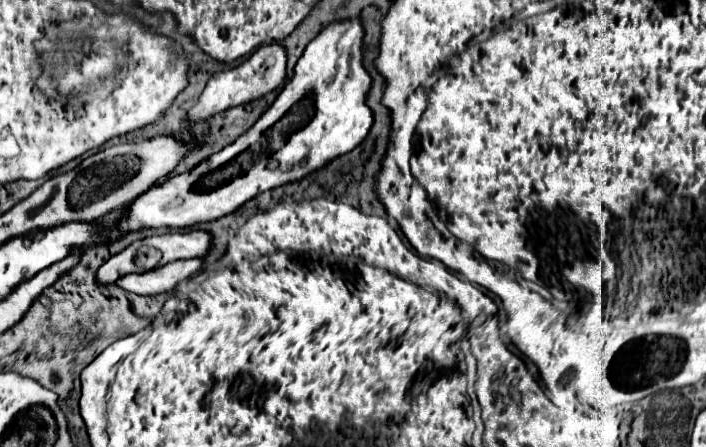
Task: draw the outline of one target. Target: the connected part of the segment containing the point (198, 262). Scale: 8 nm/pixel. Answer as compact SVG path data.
M201 258L175 260L171 264L165 264L163 268L155 268L155 272L121 276L115 284L133 294L155 296L155 294L163 294L163 292L173 292L179 282L197 274L201 270L201 266L203 266Z

